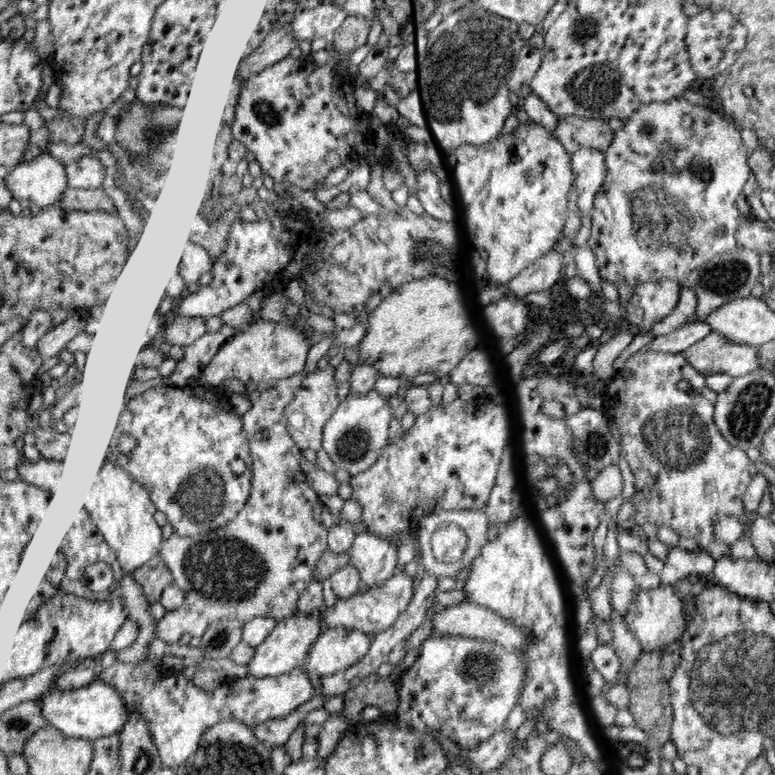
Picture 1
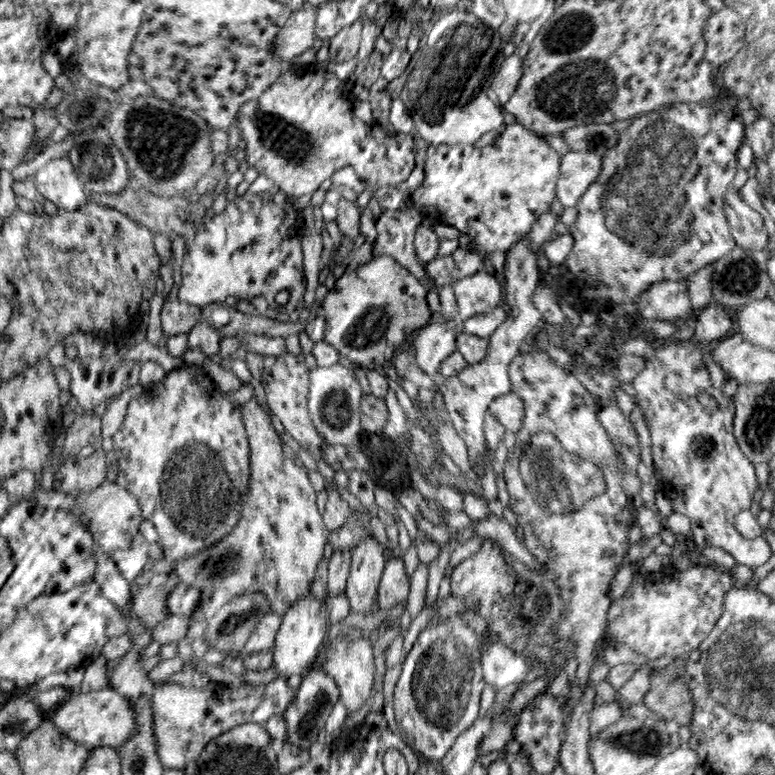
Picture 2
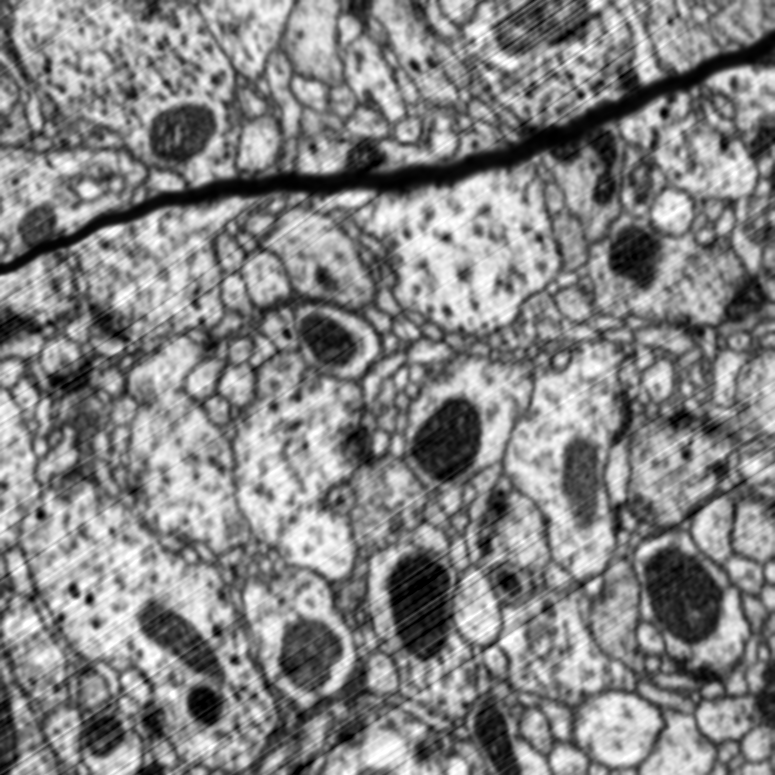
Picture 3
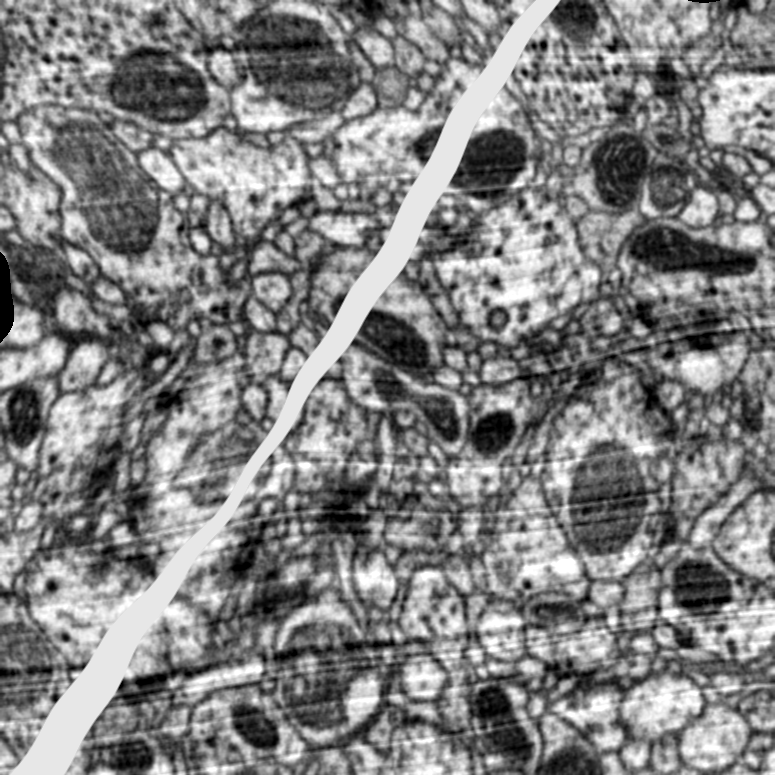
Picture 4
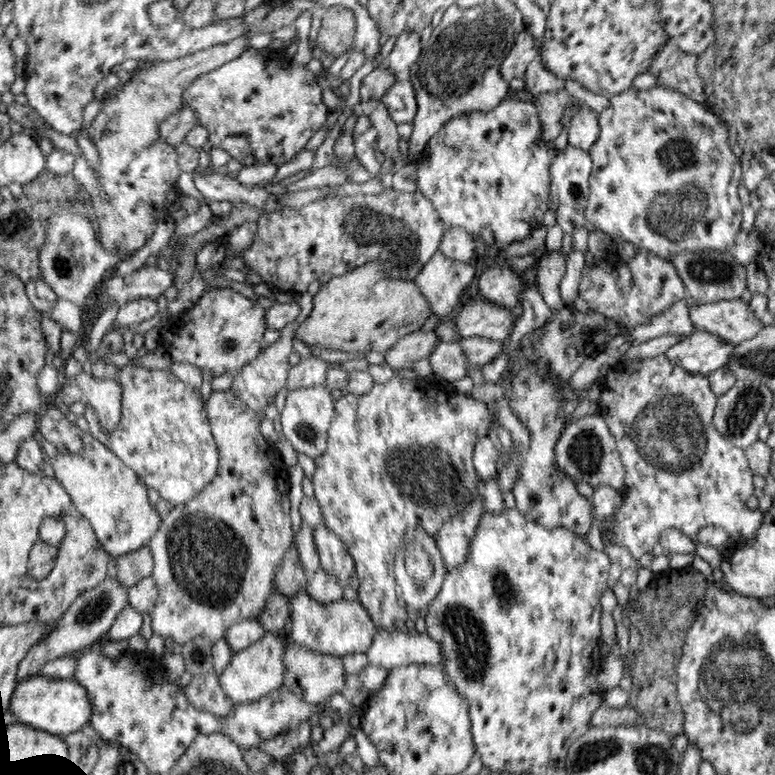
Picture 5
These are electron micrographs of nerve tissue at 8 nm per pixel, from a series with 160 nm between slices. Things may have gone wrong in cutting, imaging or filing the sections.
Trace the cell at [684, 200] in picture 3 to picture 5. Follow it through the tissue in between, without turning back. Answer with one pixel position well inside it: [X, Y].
[18, 160]

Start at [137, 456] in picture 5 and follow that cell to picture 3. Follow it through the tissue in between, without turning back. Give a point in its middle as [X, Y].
[557, 457]

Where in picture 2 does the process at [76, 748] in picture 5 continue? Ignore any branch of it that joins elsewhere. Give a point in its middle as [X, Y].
[100, 774]

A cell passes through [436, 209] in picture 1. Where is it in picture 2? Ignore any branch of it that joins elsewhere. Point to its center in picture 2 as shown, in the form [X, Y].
[396, 231]

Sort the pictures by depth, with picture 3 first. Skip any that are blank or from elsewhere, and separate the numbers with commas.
3, 4, 2, 1, 5

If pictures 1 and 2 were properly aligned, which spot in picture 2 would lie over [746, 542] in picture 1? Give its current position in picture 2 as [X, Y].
[762, 546]

